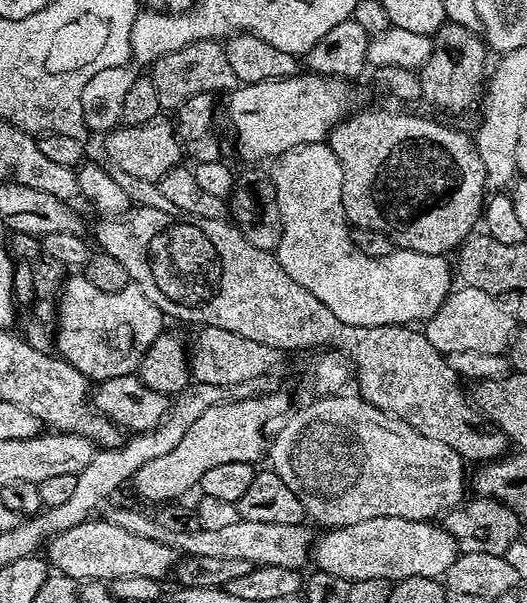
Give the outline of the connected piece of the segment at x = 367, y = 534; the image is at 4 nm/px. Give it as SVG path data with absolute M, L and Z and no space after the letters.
M366 518L362 522L354 522L350 526L330 528L323 533L325 536L315 541L314 564L321 572L334 578L347 580L387 580L395 582L421 576L431 580L443 577L445 572L454 566L460 547L443 526L426 520L411 520L410 518Z

